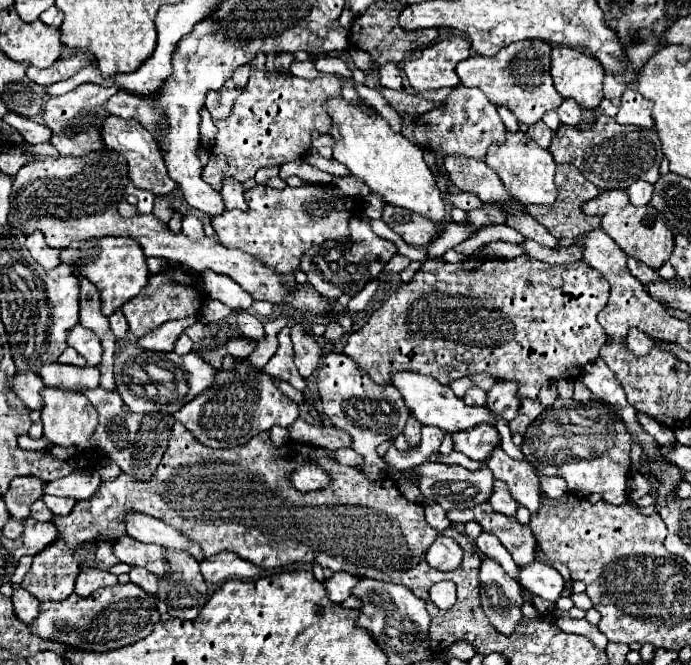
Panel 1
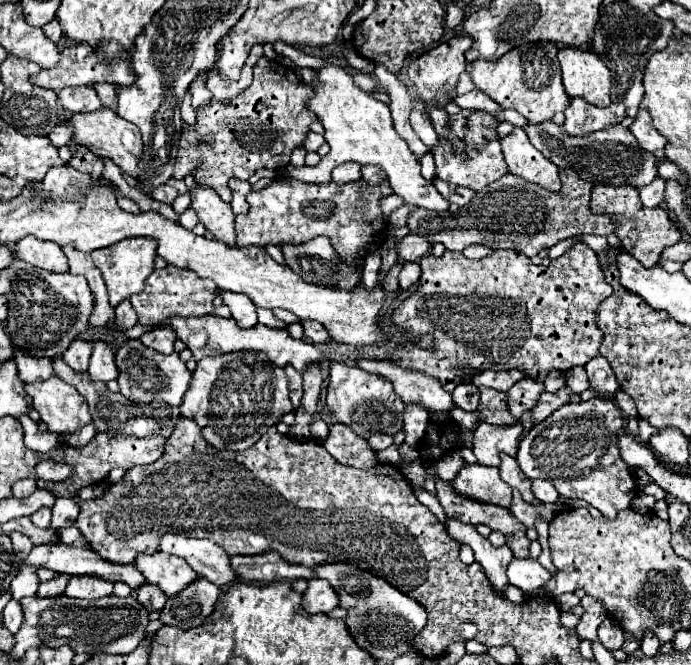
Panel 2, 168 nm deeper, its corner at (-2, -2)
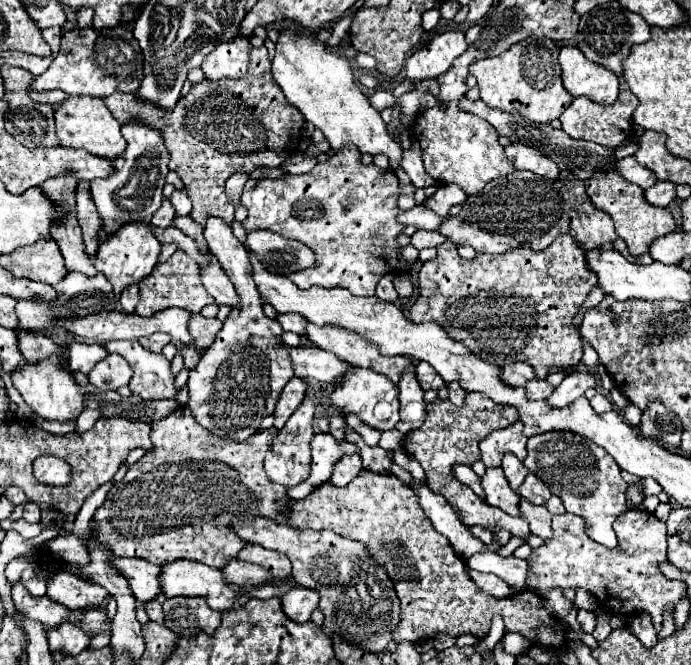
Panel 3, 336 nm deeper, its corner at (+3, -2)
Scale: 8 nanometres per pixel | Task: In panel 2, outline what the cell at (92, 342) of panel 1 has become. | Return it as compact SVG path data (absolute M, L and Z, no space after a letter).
M94 342L94 352L90 358L88 374L92 380L100 380L100 382L110 382L118 378L114 350L106 342Z

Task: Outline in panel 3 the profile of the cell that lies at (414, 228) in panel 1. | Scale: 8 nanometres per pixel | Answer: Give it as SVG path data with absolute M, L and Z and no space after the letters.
M517 170L509 176L491 180L485 186L485 192L473 194L465 200L465 204L461 206L461 214L447 216L447 220L441 222L439 232L447 240L451 240L455 246L469 244L477 252L487 252L487 254L503 254L503 252L513 250L513 248L545 250L561 234L571 234L583 250L599 248L605 242L613 242L617 238L615 228L613 228L613 220L603 210L593 206L593 202L589 200L589 196L585 192L585 182L567 170L563 170L557 180L545 180L545 178L535 176L533 172L527 172L527 170L523 170L523 172Z

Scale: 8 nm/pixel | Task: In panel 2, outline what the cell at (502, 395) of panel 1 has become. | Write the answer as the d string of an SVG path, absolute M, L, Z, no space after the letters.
M526 378L514 384L514 388L510 388L508 392L510 394L510 414L520 418L522 412L532 410L538 404L542 392L544 392L544 384L532 378Z

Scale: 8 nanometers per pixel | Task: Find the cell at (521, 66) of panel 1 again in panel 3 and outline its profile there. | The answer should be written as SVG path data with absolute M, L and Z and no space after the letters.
M525 38L495 58L483 58L473 62L469 66L469 74L477 78L481 100L487 106L547 124L559 118L573 100L573 96L563 88L557 54L557 42L547 38Z

